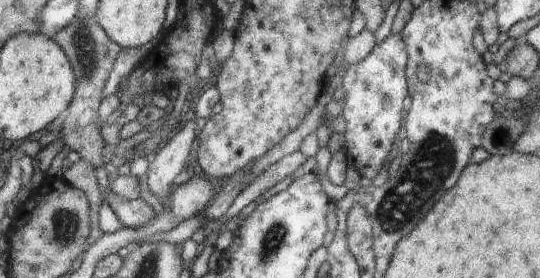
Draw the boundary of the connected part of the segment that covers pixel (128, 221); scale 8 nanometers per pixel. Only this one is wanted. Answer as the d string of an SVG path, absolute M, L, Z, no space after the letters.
M110 190L107 193L109 204L113 211L117 214L119 221L124 227L137 229L145 223L149 223L155 215L154 204L146 199L123 199L119 195L115 195Z

